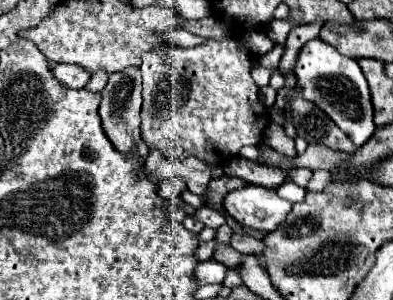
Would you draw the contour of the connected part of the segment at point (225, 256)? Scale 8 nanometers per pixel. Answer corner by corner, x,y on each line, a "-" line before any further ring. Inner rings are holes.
216,245
212,259
232,269
232,267
236,267
236,265
240,263
240,259
242,259
242,253
238,253
236,249
232,249
230,245

